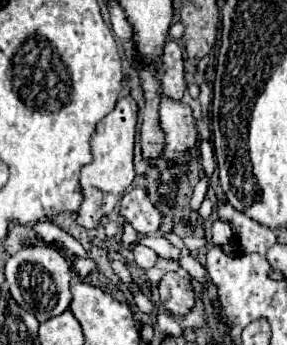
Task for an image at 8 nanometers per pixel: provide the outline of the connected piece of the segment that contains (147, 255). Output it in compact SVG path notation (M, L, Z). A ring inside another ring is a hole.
M135 244L133 254L135 254L137 266L143 268L143 270L149 270L149 268L153 268L153 266L157 264L157 254L155 254L151 248L145 248L145 246L141 246L141 244Z

